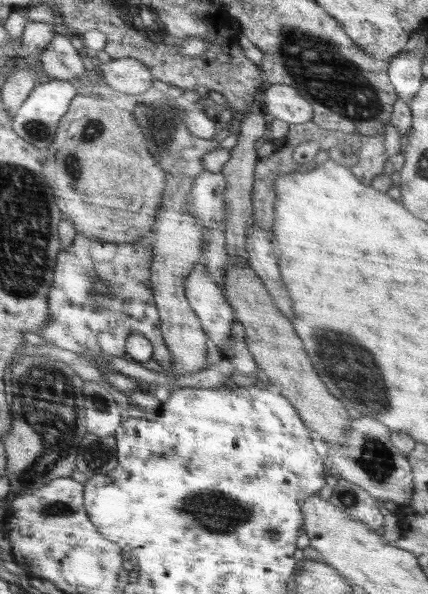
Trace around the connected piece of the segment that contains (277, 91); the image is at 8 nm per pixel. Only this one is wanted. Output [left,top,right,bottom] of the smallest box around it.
[264,84,313,124]

